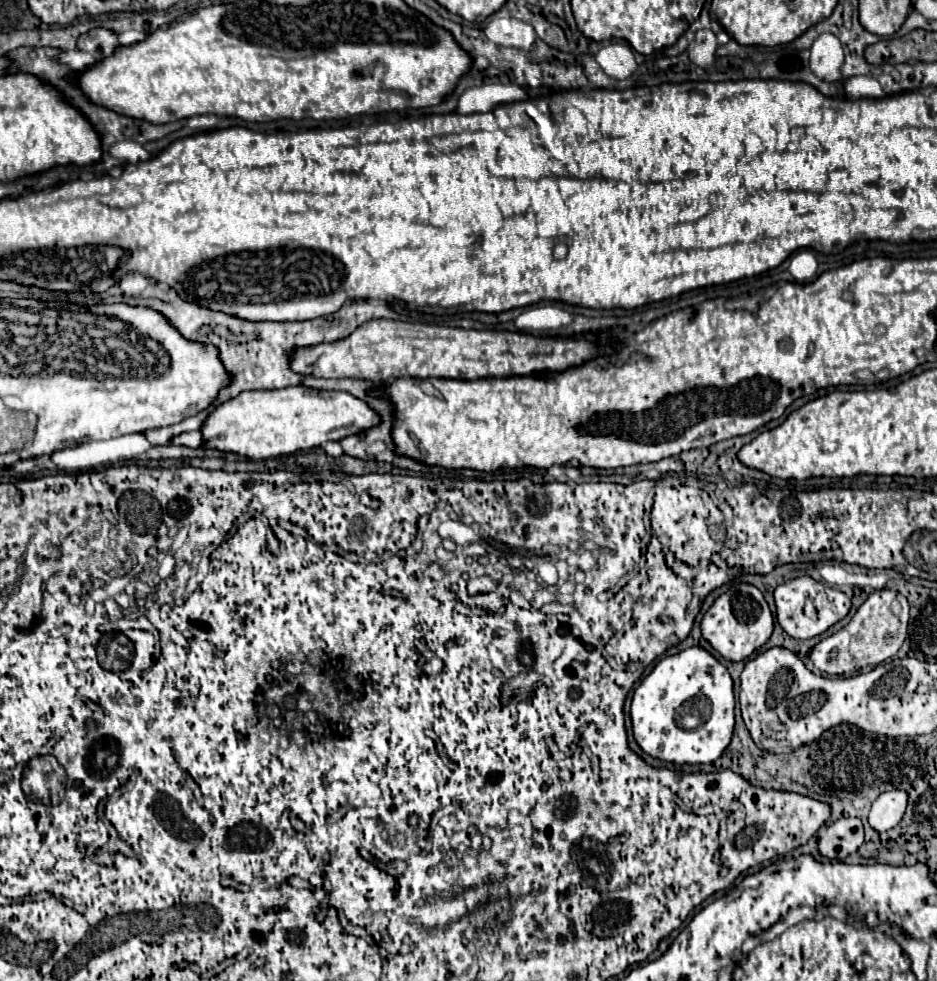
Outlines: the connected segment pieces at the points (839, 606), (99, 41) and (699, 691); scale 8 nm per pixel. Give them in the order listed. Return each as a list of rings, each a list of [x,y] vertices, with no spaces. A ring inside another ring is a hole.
[[[810,576],[794,578],[790,582],[780,584],[774,590],[776,598],[776,618],[778,624],[784,628],[784,632],[796,640],[808,640],[814,636],[820,636],[830,626],[840,622],[850,612],[850,598],[846,598],[844,592],[824,586]]]
[[[94,28],[78,38],[78,50],[86,50],[86,52],[94,54],[96,60],[104,60],[104,58],[112,56],[116,52],[116,48],[120,48],[118,34],[112,30],[106,30],[106,28]]]
[[[688,648],[674,656],[662,658],[654,670],[640,682],[632,694],[630,706],[632,730],[636,744],[652,758],[670,764],[712,764],[730,744],[734,732],[734,692],[728,670],[704,648]]]

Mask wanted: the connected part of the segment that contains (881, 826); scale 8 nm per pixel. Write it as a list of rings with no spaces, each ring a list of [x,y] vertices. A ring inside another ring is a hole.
[[[890,790],[890,792],[880,794],[874,800],[870,816],[868,816],[870,826],[876,832],[886,832],[886,830],[894,828],[904,816],[906,800],[908,800],[908,796],[902,790]]]

